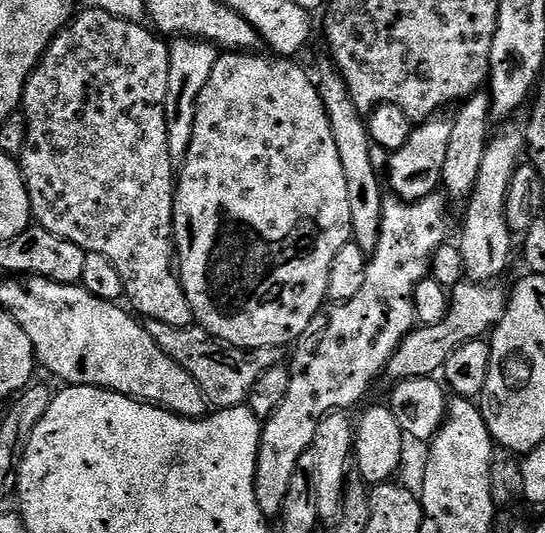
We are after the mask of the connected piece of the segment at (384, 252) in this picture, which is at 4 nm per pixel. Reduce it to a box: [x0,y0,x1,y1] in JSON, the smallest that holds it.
[255,192,449,516]

